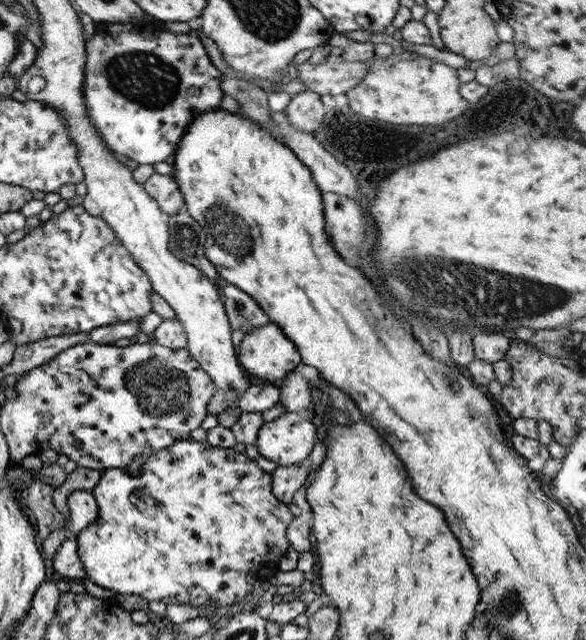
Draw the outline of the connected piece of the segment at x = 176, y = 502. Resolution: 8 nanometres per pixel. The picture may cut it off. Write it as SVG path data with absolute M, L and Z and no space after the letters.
M190 438L181 440L160 449L154 454L140 459L130 468L110 468L101 471L98 483L91 490L98 508L98 517L90 525L81 529L75 535L77 554L84 568L86 580L100 588L113 591L116 595L139 595L146 601L162 601L165 605L171 603L190 604L193 606L224 607L234 601L241 601L251 593L253 586L259 581L268 580L266 569L270 561L276 561L286 553L289 543L285 531L293 519L290 511L271 493L271 475L261 471L253 459L245 454L234 452L231 448L220 449L210 447L206 443L198 443Z

